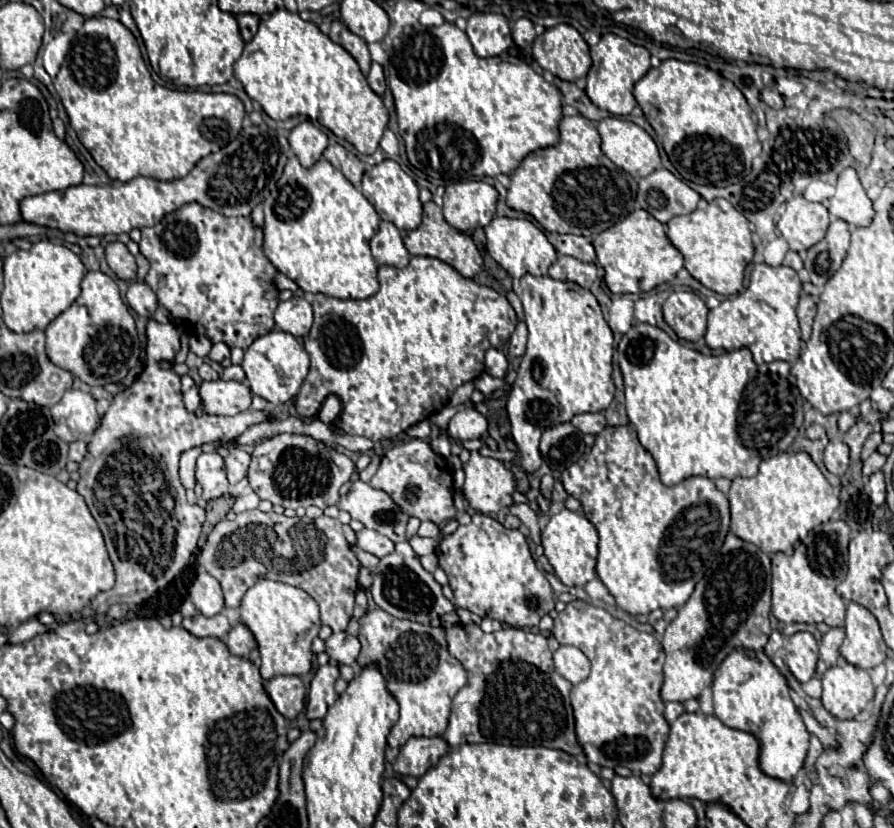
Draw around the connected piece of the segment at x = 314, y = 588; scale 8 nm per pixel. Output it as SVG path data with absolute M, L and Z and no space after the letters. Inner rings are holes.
M249 483L236 499L232 511L212 529L197 559L200 567L203 566L207 573L220 581L224 591L223 613L228 617L230 624L234 625L234 615L239 615L240 621L240 603L246 589L260 579L272 579L308 591L308 595L314 597L314 601L320 605L322 625L328 625L334 633L346 631L354 609L354 593L358 589L358 571L362 565L352 553L348 541L344 539L342 523L326 515L318 519L308 517L298 519L292 508L272 505L270 501L261 500ZM274 512L283 515L276 515ZM230 543L232 543L232 561L230 561ZM298 551L324 551L324 555L320 563L314 563L308 569L294 573L278 571L278 555L294 563Z

